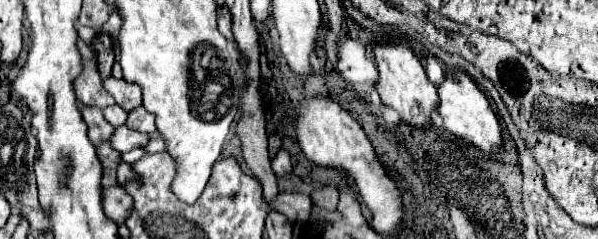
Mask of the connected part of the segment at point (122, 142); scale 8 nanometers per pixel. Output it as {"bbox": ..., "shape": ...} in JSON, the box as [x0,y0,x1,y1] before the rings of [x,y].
{"bbox":[111,126,151,152],"shape":[[[127,126],[115,128],[115,138],[111,138],[111,146],[119,152],[129,152],[133,148],[141,148],[151,140],[151,134],[143,134],[137,130],[129,130]]]}

